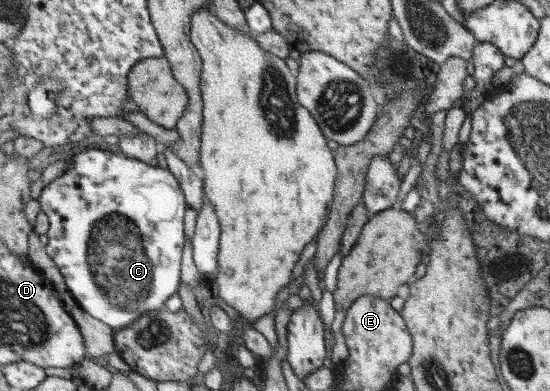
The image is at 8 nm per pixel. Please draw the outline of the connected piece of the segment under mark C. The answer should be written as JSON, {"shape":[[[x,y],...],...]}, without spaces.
{"shape":[[[92,149],[82,151],[72,157],[73,167],[63,174],[61,178],[53,180],[45,186],[42,196],[38,198],[41,210],[48,216],[49,230],[47,231],[47,253],[50,258],[58,265],[58,269],[64,276],[69,291],[76,297],[80,306],[87,310],[98,320],[109,324],[114,330],[124,329],[138,320],[143,314],[156,312],[160,309],[166,309],[164,304],[166,300],[176,294],[180,289],[182,280],[182,263],[185,252],[186,232],[184,232],[184,216],[186,216],[187,198],[185,191],[181,187],[178,178],[168,168],[152,166],[147,162],[130,158],[124,153],[109,152],[103,149]]]}

